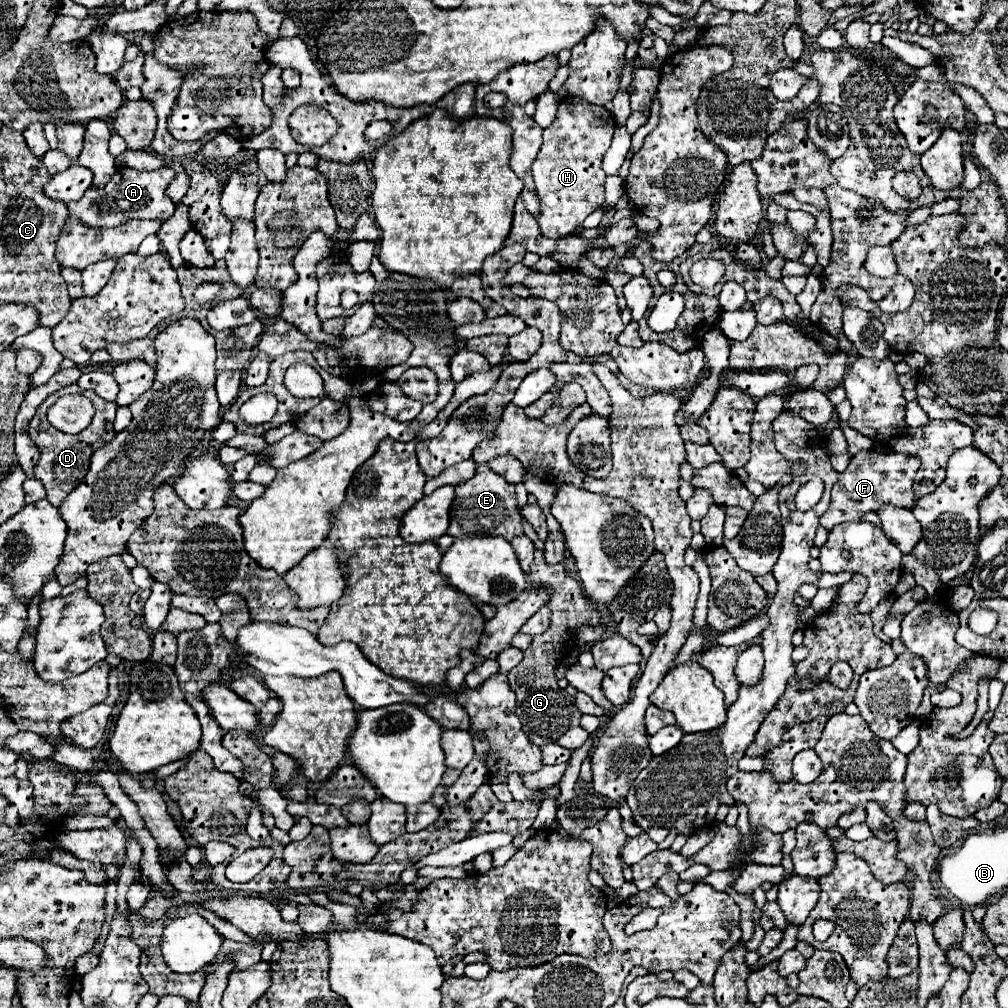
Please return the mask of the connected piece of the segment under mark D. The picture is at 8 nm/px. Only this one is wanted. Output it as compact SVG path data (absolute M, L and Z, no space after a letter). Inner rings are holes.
M69 385L65 389L59 389L57 393L49 395L35 411L31 423L29 423L29 437L31 441L37 445L39 449L39 461L35 463L35 477L45 485L45 491L47 491L47 501L53 505L53 507L59 507L61 501L85 479L85 473L89 469L89 463L91 463L91 455L101 449L103 445L107 445L113 437L115 437L115 429L113 429L113 419L115 419L115 409L117 409L117 403L111 403L111 401L103 401L101 397L97 397L93 391L81 391L77 385ZM65 393L83 393L85 397L89 397L93 403L95 403L95 417L89 425L89 429L81 431L79 435L67 435L67 433L59 433L55 427L49 425L47 421L47 407L53 405L53 401L57 401L59 397L63 397Z

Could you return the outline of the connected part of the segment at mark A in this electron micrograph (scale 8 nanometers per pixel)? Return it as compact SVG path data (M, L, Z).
M119 167L111 181L103 189L87 189L87 193L77 201L67 205L79 221L91 227L115 227L129 219L153 219L165 221L173 215L175 203L165 195L165 187L173 179L173 169L155 169L155 171L135 171L129 167Z

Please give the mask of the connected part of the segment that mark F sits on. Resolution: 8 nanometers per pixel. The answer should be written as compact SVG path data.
M859 451L851 457L849 467L839 475L839 481L831 491L831 505L821 517L825 529L833 529L845 521L857 521L867 511L877 511L879 505L891 503L895 507L911 509L915 505L913 481L919 469L919 459L905 453L877 453L877 451Z

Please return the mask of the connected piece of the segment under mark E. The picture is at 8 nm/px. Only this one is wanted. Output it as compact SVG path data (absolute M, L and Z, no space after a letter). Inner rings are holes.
M479 465L477 475L473 479L469 479L467 483L459 483L455 487L455 501L451 507L451 523L447 533L453 537L501 535L507 541L511 541L517 535L523 535L521 515L517 511L515 487L497 473L493 473L487 465Z

